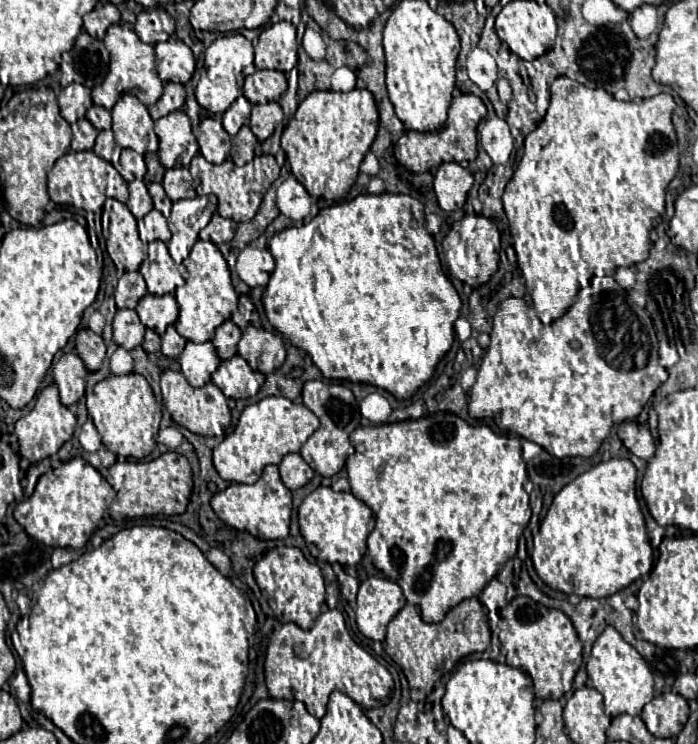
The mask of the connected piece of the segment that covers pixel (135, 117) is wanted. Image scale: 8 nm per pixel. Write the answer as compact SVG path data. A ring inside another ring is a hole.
M125 93L115 103L111 113L117 145L133 149L137 153L157 151L157 135L153 131L153 119L149 117L147 107L135 95Z

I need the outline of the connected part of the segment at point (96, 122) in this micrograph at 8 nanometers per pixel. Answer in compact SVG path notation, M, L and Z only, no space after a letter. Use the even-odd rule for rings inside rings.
M93 105L89 111L87 111L87 119L91 121L91 125L97 129L97 131L105 131L105 129L111 129L111 113L99 105Z

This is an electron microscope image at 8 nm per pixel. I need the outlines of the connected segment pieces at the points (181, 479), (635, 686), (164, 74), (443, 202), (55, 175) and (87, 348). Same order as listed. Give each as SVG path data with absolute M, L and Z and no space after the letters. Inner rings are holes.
M167 451L159 459L153 461L125 461L109 467L109 483L115 487L117 495L109 505L109 515L115 521L129 517L147 517L147 515L181 515L187 509L191 489L193 489L193 473L191 465L183 455Z
M607 627L593 643L593 651L587 661L587 675L593 687L603 695L605 713L609 717L617 717L621 713L639 715L643 705L653 699L653 675L647 663L613 627Z
M171 37L163 43L157 43L155 55L157 55L157 71L163 81L187 83L191 79L195 71L195 57L183 41Z
M443 163L435 173L435 195L439 207L445 211L457 211L465 205L467 191L473 185L473 175L459 163Z
M69 151L67 155L63 155L47 175L49 197L61 205L73 205L87 211L95 211L97 207L95 205L95 199L97 199L95 197L95 161L101 161L101 159L93 151L83 151L83 153Z
M81 329L75 339L75 351L89 371L97 371L105 357L105 343L101 335L93 333L91 329Z

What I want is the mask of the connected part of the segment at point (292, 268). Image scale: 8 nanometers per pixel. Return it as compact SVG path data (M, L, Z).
M381 193L381 195L357 195L355 199L347 203L337 203L327 209L321 209L317 217L311 219L311 223L301 225L301 227L289 227L279 233L275 233L269 241L269 251L275 259L275 269L271 273L271 279L265 287L263 293L263 307L267 313L269 323L274 329L291 345L305 349L313 363L321 369L323 377L327 379L339 379L339 381L351 381L351 383L369 383L375 387L381 387L389 391L395 399L405 401L409 399L425 381L431 379L435 365L439 359L451 349L453 345L453 323L459 317L461 309L461 299L453 287L453 283L445 277L441 269L441 261L437 255L434 237L431 237L425 229L425 215L423 215L423 205L413 199L411 195L391 195L391 193Z

